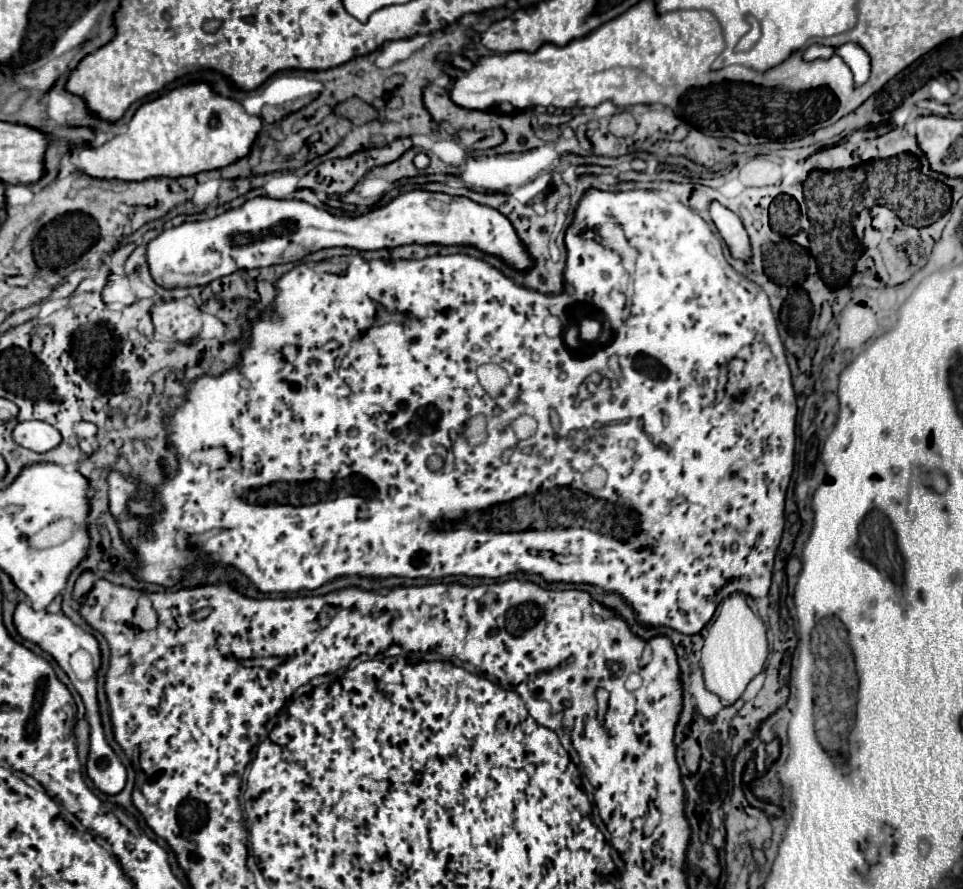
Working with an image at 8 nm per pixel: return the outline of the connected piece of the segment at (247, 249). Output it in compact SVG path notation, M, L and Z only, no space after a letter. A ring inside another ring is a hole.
M424 190L404 192L390 204L356 218L330 216L326 210L318 210L302 200L252 198L244 206L228 210L216 218L184 222L172 230L164 230L148 244L148 264L152 278L160 286L186 288L206 286L212 280L238 270L298 262L306 254L322 248L348 246L356 250L380 250L404 244L474 246L486 254L498 256L518 272L532 268L524 244L520 244L512 222L504 214L468 198Z

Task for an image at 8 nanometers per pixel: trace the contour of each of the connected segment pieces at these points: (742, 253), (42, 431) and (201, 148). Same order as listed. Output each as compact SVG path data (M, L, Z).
M714 202L710 206L710 216L712 216L712 222L718 228L720 236L724 238L726 246L730 248L732 258L750 260L752 248L750 248L748 232L740 224L740 218L734 212L730 212L728 208L724 208L722 204L718 204L718 202Z
M30 420L30 422L20 422L14 432L12 432L14 440L34 452L48 452L52 448L56 448L62 442L62 436L56 428L52 428L46 422L40 420Z
M190 84L170 90L168 94L146 102L138 108L126 134L112 138L100 148L78 146L72 162L94 178L146 180L146 178L180 178L204 170L224 168L238 158L248 156L262 120L246 114L240 102L222 98L208 84Z

